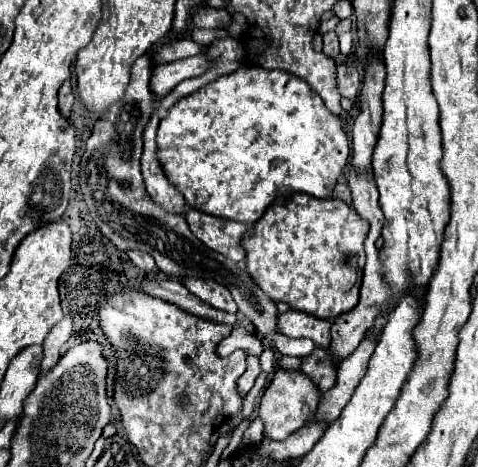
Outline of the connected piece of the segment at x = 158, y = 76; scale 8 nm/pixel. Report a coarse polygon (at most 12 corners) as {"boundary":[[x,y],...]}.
{"boundary":[[205,53],[163,63],[151,71],[149,89],[163,97],[183,79],[205,73]]}

